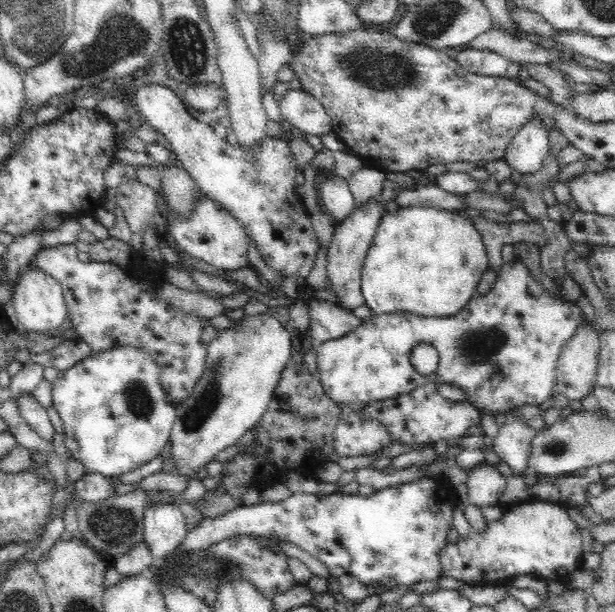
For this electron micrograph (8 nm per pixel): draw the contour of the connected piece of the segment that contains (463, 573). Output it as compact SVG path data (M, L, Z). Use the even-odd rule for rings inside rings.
M546 500L531 504L522 502L513 509L505 509L502 518L488 521L486 528L481 533L472 531L467 539L460 537L455 544L446 543L446 546L440 551L441 577L452 577L464 581L470 587L479 587L503 578L530 574L543 580L552 579L555 582L558 580L559 584L566 587L572 573L582 569L584 553L580 535L581 528L570 519L567 509L568 506L560 501Z

